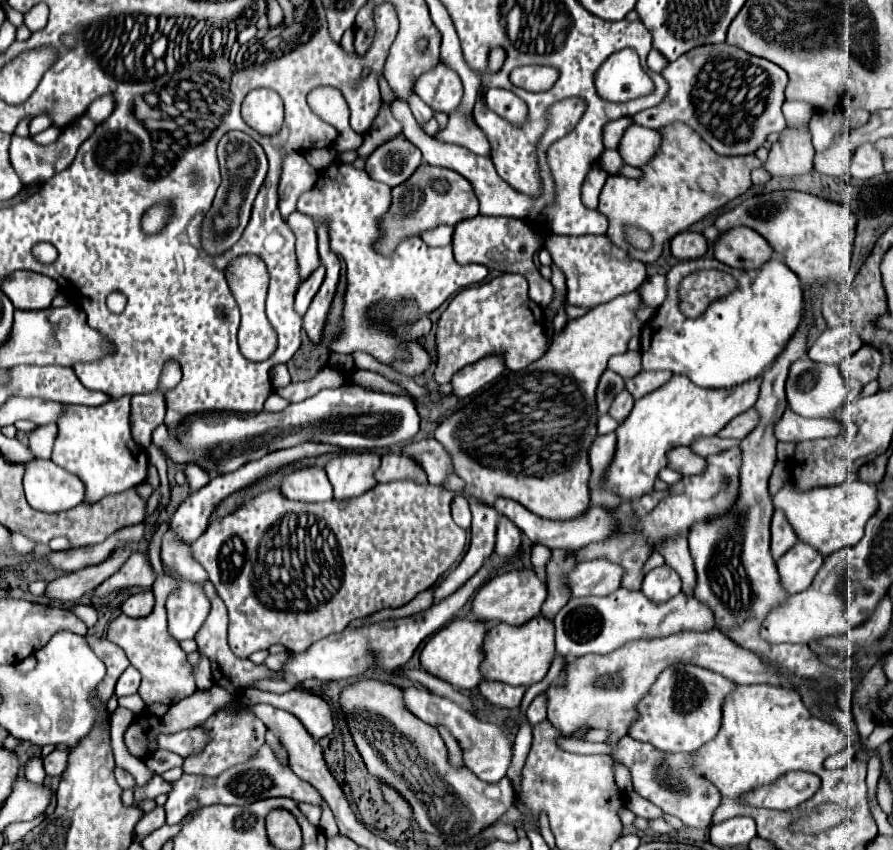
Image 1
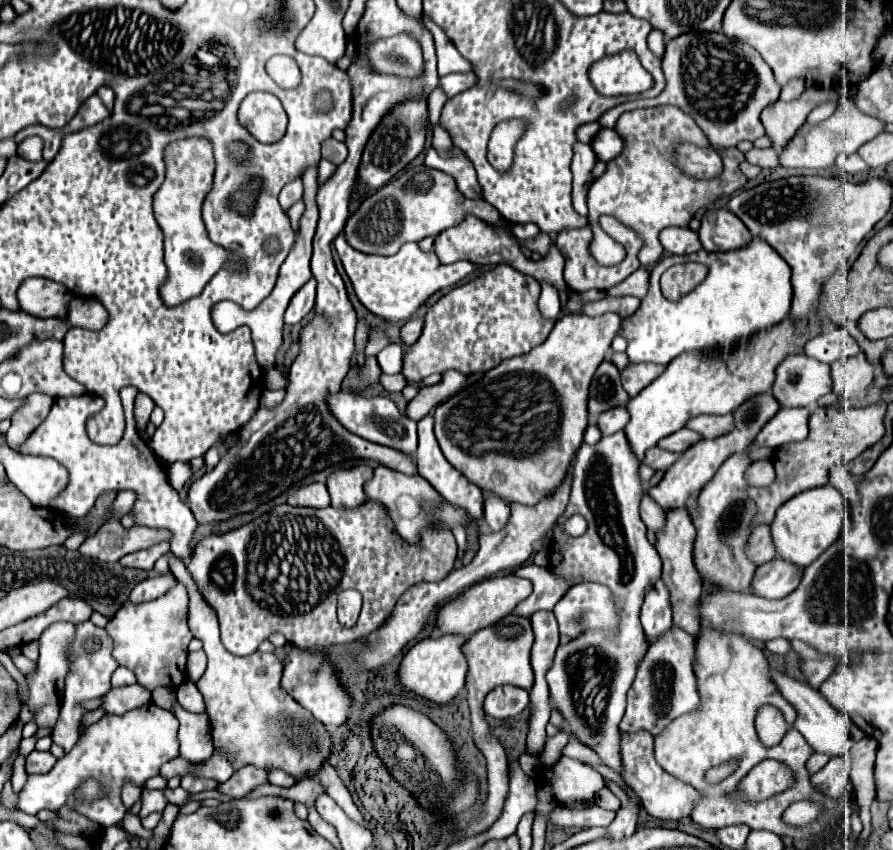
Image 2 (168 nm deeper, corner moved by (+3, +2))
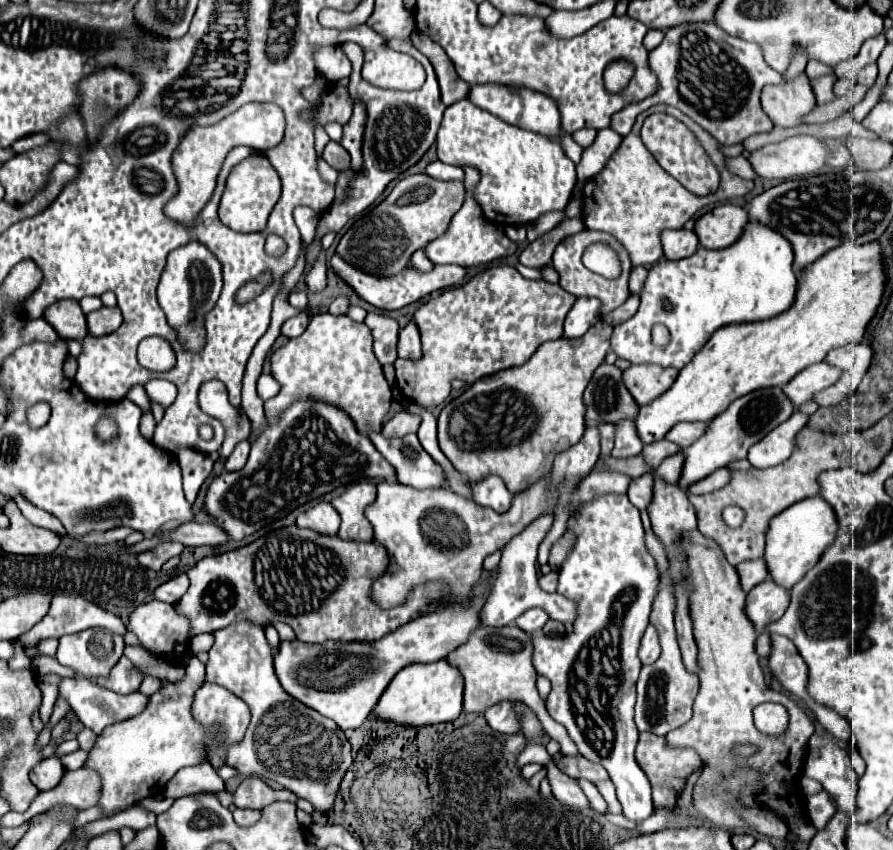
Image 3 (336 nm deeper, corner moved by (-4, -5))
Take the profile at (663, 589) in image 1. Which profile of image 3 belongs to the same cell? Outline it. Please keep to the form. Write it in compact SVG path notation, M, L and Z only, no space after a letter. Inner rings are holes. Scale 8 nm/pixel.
M649 626L645 630L645 636L641 638L641 646L639 646L639 658L643 664L651 664L659 658L661 648L659 648L659 638L655 634L655 628Z

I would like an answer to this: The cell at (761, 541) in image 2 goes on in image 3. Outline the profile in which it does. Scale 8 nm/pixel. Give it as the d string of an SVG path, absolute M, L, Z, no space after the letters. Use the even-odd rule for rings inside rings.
M763 558L755 560L755 562L743 562L737 566L737 574L739 574L739 582L741 582L741 588L745 592L749 592L753 586L757 586L759 582L767 580L767 566L763 562Z

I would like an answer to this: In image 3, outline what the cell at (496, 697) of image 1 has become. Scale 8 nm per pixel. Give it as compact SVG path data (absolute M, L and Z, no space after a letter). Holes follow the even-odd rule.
M499 702L485 712L487 724L501 734L517 734L519 720L515 718L515 710L511 710L511 702Z

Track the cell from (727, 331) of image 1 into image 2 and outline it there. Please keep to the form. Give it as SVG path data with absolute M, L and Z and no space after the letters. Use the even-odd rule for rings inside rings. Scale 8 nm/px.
M752 239L750 247L744 247L744 249L740 249L740 251L730 251L730 253L708 253L708 251L700 249L700 251L696 251L696 253L692 253L692 255L682 255L682 257L680 257L680 255L672 255L672 257L660 259L660 261L656 263L656 267L652 269L652 273L650 273L650 291L648 291L648 295L642 299L640 311L636 311L636 315L630 315L628 319L624 319L624 323L622 323L622 333L620 333L620 335L624 335L624 337L628 339L628 349L626 349L626 353L628 353L628 357L630 357L632 363L644 363L644 361L650 361L650 363L668 365L674 357L678 357L678 355L682 355L682 353L724 355L724 353L736 351L736 349L738 349L740 345L744 345L752 335L762 333L762 331L766 331L766 329L770 329L770 327L782 323L782 321L788 317L788 313L790 313L790 303L792 303L792 283L790 283L790 267L788 267L788 263L786 263L784 259L780 259L780 255L776 255L776 251L772 251L772 247L768 247L762 239ZM688 261L704 263L704 265L708 267L708 277L698 285L698 289L694 289L692 293L688 293L688 295L682 297L680 301L674 303L674 301L664 299L664 295L662 295L662 291L660 291L660 275L662 275L668 267L672 267L672 265L676 265L676 263L688 263Z

